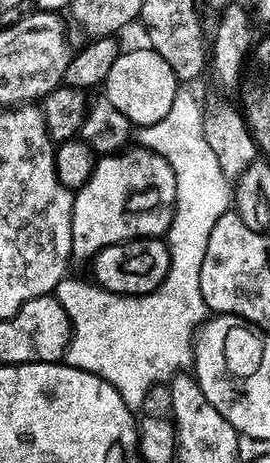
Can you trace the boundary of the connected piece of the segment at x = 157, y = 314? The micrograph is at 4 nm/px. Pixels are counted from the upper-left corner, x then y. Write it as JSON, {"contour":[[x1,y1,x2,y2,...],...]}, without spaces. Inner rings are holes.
{"contour":[[179,87,168,115,159,122,139,128,136,133,137,144,160,155,168,167,172,167,172,175,176,175,174,218,170,229,164,234,164,240,170,246,170,271,166,282,157,293,129,297,123,293,110,293,89,280,81,281,78,277,67,275,52,294,62,304,70,320,70,345,66,348,65,364,100,375,100,379,112,383,112,387,120,391,124,403,134,411,141,410,144,397,153,385,169,382,178,373,191,368,194,355,192,334,208,317,206,304,200,295,200,267,204,263,204,251,208,251,208,239,212,235,212,227,216,227,216,219,220,219,220,215,228,212,232,205,231,180,224,175,224,171,220,171,216,154,208,139,204,139,203,102,198,102,197,95,190,89,193,88]]}

